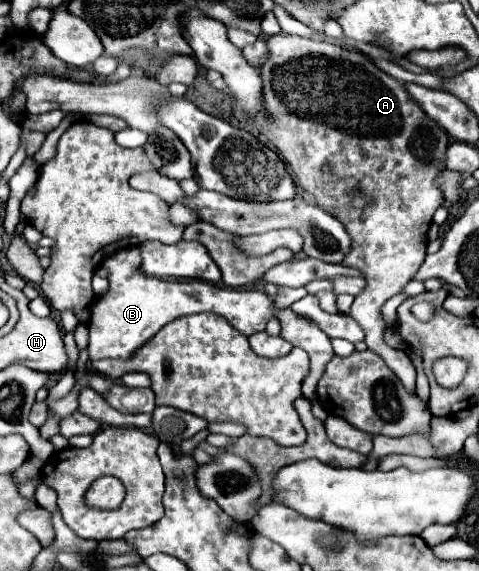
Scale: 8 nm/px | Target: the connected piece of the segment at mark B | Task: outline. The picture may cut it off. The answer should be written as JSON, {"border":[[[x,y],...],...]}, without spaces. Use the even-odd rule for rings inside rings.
{"border":[[[123,249],[109,259],[103,261],[109,269],[109,291],[93,309],[89,321],[89,359],[105,359],[105,357],[131,357],[135,349],[139,349],[147,339],[151,339],[163,325],[169,321],[211,311],[223,315],[237,331],[243,335],[253,335],[257,331],[265,331],[265,325],[277,317],[279,309],[271,301],[269,295],[261,291],[235,291],[235,289],[221,289],[217,285],[205,281],[165,281],[159,277],[145,275],[139,269],[139,249]]]}

